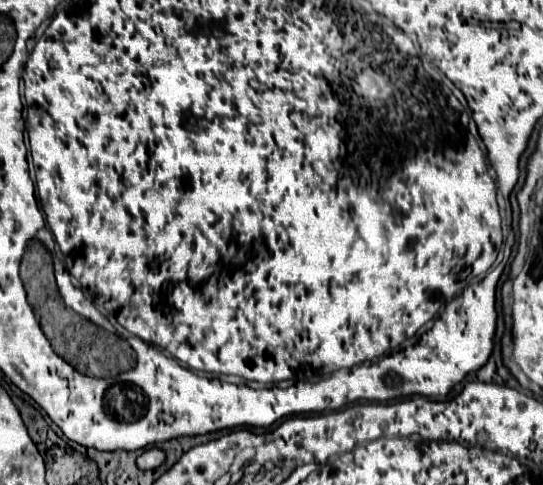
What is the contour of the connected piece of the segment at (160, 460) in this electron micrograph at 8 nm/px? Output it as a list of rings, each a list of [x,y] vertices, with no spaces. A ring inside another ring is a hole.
[[[151,447],[151,449],[147,449],[147,451],[143,451],[139,455],[137,465],[139,465],[139,469],[157,469],[157,467],[161,467],[165,463],[165,459],[167,459],[167,455],[165,455],[163,449]]]

